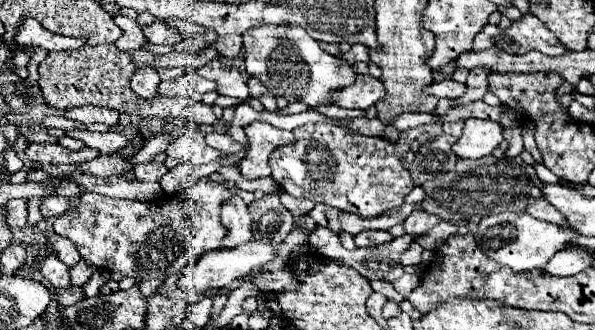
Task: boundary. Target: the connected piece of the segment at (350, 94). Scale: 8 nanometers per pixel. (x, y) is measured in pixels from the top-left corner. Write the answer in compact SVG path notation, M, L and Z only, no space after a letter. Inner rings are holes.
M369 74L357 75L355 82L347 89L331 93L333 103L345 109L366 110L384 96L380 79Z

